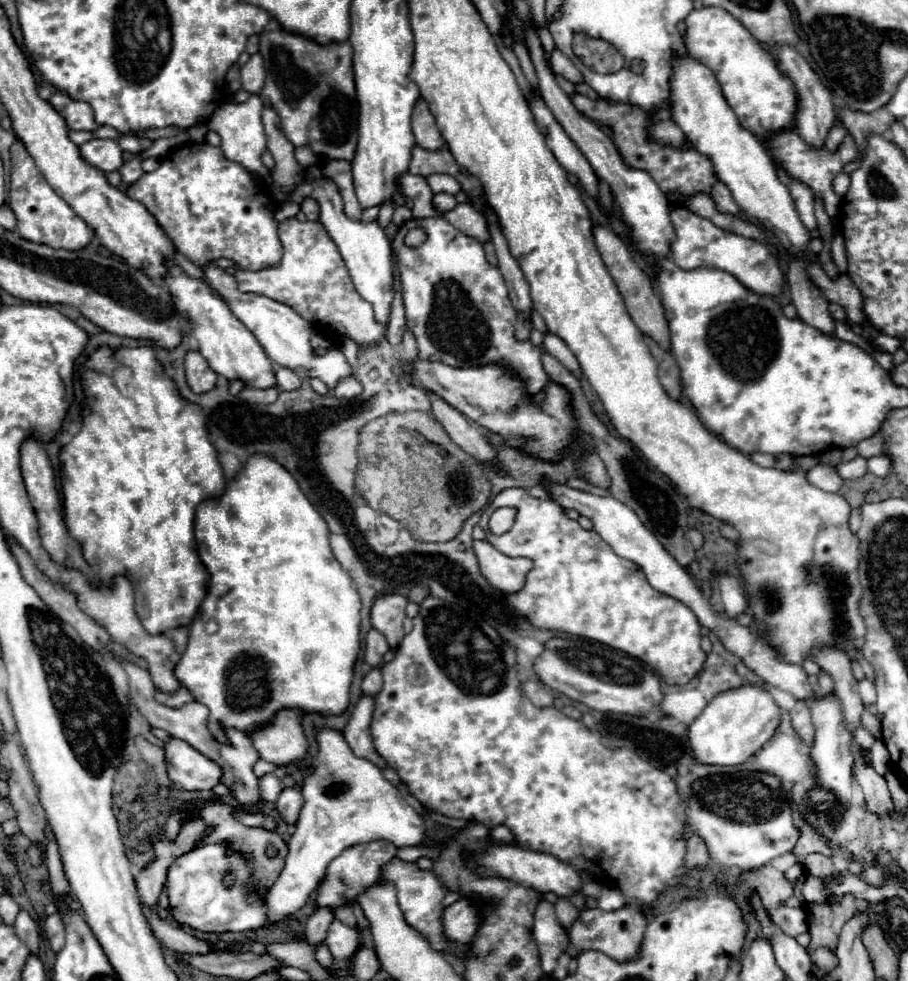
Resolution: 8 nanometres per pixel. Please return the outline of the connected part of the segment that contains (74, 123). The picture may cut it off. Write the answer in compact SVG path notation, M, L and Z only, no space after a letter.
M55 92L49 98L49 104L63 116L67 128L71 130L95 130L99 124L93 118L93 110L87 102L69 98L65 92Z

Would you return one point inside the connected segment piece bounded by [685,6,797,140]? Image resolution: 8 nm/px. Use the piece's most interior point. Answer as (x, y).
(764, 99)

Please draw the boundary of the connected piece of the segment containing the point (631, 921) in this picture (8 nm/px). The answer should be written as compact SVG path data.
M623 906L621 910L603 912L599 908L587 908L579 914L575 926L567 932L569 936L569 954L577 954L579 950L599 950L617 962L631 962L641 952L641 942L647 928L647 916L641 910L631 906Z

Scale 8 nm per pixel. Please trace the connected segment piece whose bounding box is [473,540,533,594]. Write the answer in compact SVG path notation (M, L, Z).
M473 540L473 550L479 562L481 574L487 578L487 582L493 588L505 594L511 594L523 588L527 570L531 570L533 566L529 558L505 556L495 546L491 546L487 540Z

